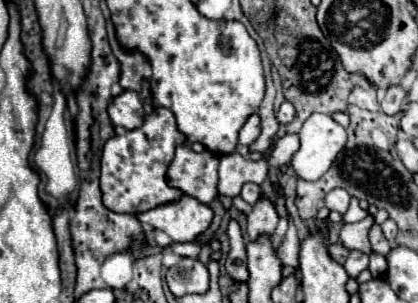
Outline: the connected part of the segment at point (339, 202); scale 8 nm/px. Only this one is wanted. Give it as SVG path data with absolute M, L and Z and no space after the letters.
M334 189L326 195L326 207L330 211L344 213L348 207L348 201L350 201L350 195L344 189Z

